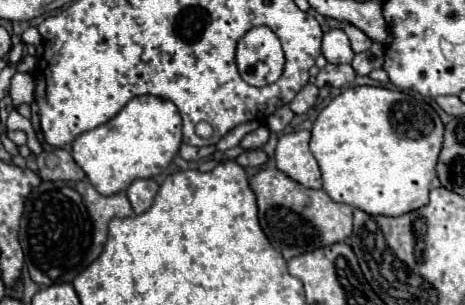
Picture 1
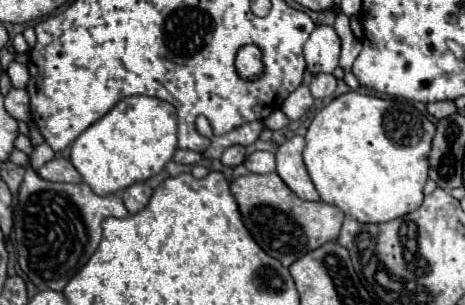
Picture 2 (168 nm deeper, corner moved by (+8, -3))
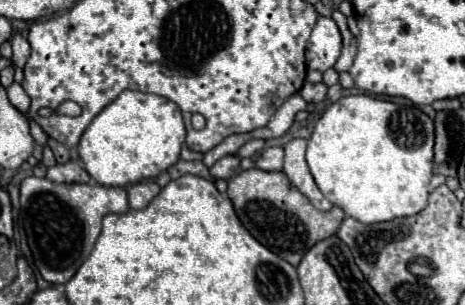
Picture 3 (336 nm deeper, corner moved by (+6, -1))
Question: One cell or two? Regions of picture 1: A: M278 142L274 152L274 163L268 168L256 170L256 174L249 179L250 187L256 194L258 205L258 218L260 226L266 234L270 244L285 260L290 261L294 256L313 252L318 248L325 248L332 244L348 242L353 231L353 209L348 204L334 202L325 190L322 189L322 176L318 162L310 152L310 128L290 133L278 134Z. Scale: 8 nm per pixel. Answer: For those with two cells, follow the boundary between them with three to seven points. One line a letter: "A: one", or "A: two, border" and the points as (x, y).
A: two, border (273, 163), (289, 177), (303, 185), (321, 189)

